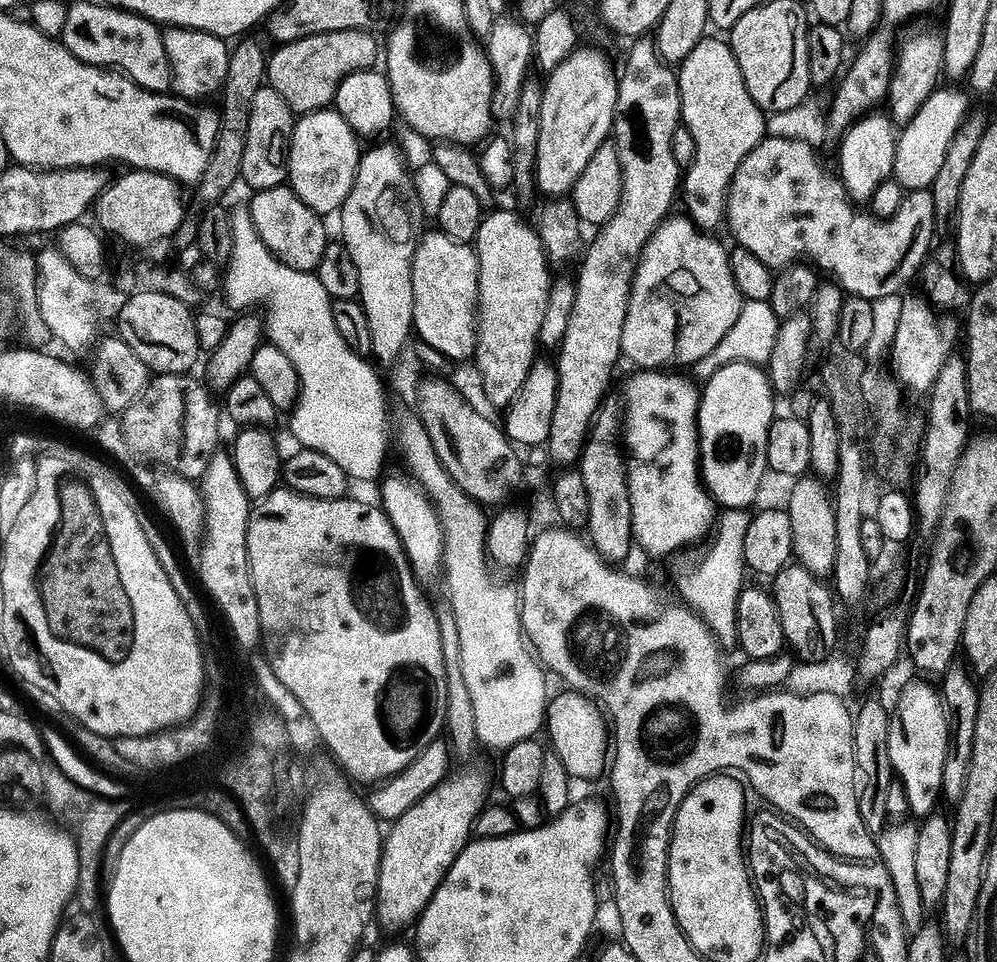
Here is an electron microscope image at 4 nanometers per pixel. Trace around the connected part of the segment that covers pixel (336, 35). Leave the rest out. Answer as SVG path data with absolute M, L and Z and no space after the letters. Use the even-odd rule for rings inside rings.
M348 29L341 32L322 30L316 36L304 37L293 44L277 47L276 53L267 57L267 87L273 88L301 117L313 112L331 109L336 104L340 84L348 76L364 74L376 60L382 48L376 45L371 31Z

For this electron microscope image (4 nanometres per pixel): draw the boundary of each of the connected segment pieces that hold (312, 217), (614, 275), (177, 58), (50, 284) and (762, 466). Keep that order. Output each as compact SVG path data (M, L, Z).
M291 187L271 188L268 192L253 195L250 211L252 221L262 242L280 261L300 272L319 269L320 259L330 243L326 229L322 228L321 215L307 208Z
M640 38L633 44L636 45L628 52L624 72L622 68L618 76L614 105L614 140L620 149L624 189L614 218L597 231L600 233L596 241L587 245L582 256L584 264L576 278L572 320L568 323L568 333L562 341L564 349L558 359L560 389L552 424L560 424L558 416L562 410L568 424L596 423L601 408L609 399L616 363L622 360L624 316L628 313L640 259L652 235L669 219L672 203L678 200L682 188L682 165L672 153L676 129L682 124L679 79L661 60L655 39Z
M171 26L165 27L162 35L166 58L172 71L172 92L181 100L208 102L211 96L216 96L223 90L224 83L229 83L228 67L232 57L229 41L225 37L193 28Z
M57 247L46 249L38 256L39 302L41 320L47 324L51 335L72 352L84 352L99 339L96 290L85 273L69 262Z
M731 364L725 368L718 368L713 371L710 379L707 381L708 385L703 385L702 395L700 397L700 475L704 477L704 486L708 489L708 493L712 495L713 500L717 505L724 510L748 510L751 509L751 504L755 502L760 496L760 491L764 488L764 475L769 475L770 469L768 465L768 435L770 434L771 426L773 424L773 417L777 415L776 404L774 399L774 389L772 387L771 379L763 367L755 364Z

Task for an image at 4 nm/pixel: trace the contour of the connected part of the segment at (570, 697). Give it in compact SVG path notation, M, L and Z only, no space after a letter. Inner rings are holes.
M564 690L561 696L553 695L546 709L546 736L547 732L552 739L551 751L561 760L573 781L596 780L603 772L605 775L610 764L610 724L605 713L589 697L571 690Z

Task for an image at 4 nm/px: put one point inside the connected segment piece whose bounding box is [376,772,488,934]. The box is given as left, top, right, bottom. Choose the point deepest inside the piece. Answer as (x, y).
(423, 845)

